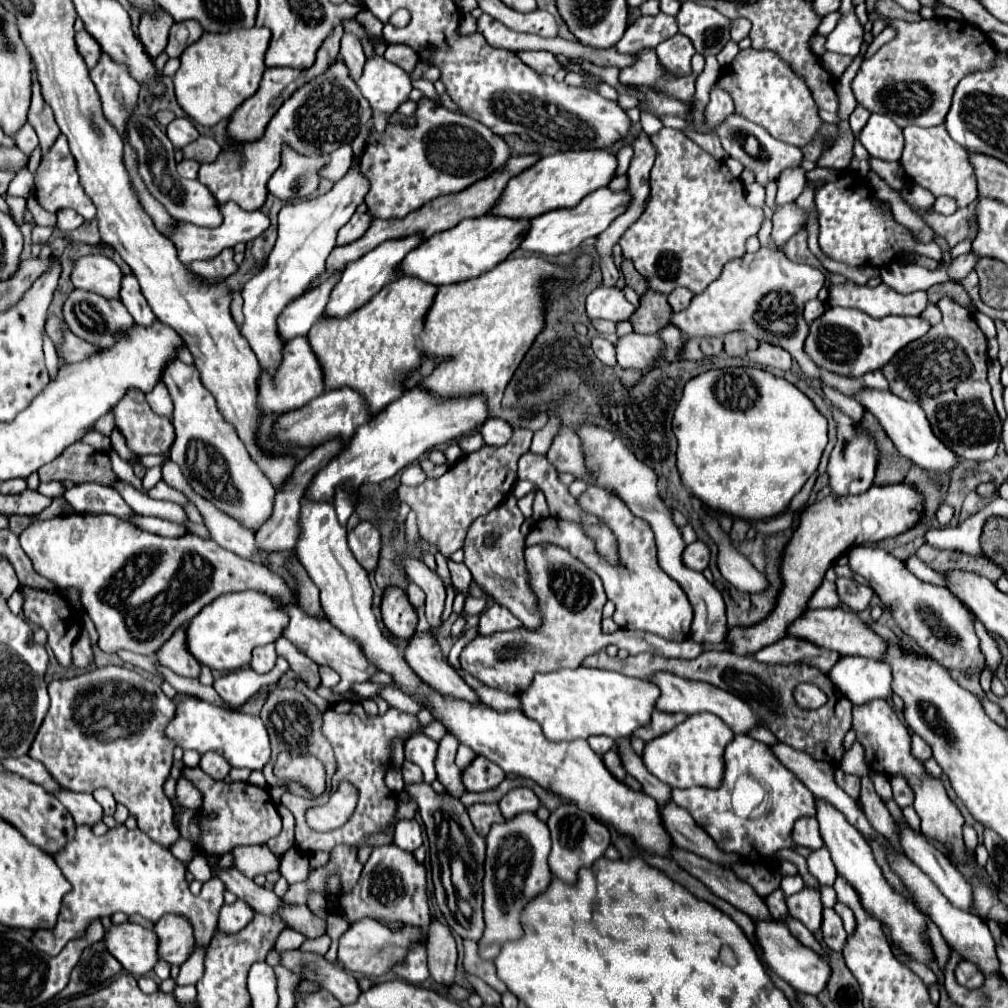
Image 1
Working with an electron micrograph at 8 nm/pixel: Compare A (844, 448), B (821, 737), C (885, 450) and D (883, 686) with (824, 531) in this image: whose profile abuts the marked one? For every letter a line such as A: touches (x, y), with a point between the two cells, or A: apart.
A: touches (851, 494)
B: touches (741, 654)
C: touches (888, 483)
D: apart

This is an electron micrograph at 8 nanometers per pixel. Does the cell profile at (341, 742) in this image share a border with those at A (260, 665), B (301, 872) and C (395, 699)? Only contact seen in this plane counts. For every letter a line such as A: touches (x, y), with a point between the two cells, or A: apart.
A: apart
B: touches (301, 849)
C: touches (403, 711)

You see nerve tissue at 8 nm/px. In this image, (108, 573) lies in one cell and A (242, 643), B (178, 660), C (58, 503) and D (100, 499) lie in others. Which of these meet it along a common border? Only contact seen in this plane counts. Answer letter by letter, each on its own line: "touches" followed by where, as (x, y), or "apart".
A: touches (238, 591)
B: touches (170, 637)
C: touches (48, 519)
D: touches (102, 513)

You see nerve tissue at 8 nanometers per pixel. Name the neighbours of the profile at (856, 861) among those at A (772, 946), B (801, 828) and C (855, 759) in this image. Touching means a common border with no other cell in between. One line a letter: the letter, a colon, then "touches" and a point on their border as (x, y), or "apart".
A: apart
B: touches (819, 830)
C: apart

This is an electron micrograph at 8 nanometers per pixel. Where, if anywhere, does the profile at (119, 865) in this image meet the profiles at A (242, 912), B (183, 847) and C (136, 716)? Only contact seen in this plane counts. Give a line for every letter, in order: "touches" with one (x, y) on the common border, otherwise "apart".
A: touches (219, 916)
B: touches (176, 857)
C: touches (153, 838)

